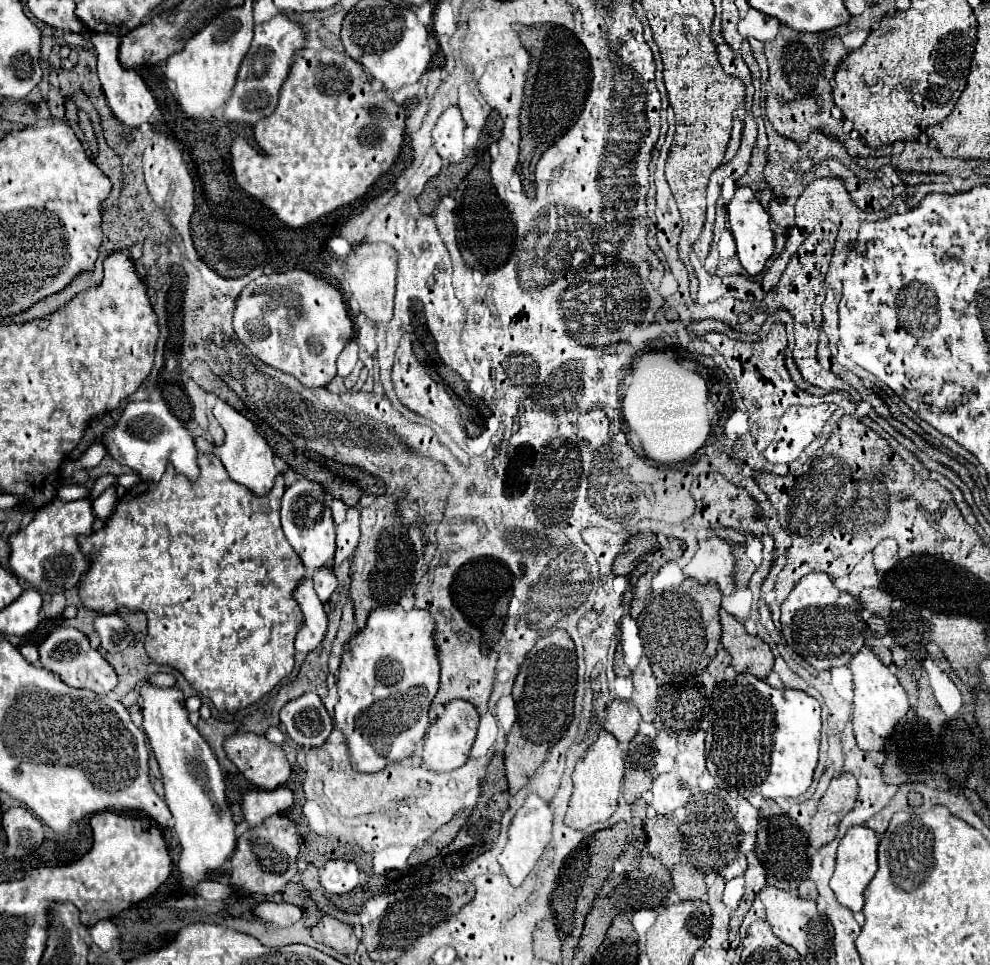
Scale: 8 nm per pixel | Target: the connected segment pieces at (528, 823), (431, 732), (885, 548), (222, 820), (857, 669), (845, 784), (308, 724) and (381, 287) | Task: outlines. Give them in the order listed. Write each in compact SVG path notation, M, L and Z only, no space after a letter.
M527 795L525 803L521 805L521 809L517 809L517 813L511 819L507 831L507 845L503 853L497 857L497 861L501 863L507 875L529 875L549 839L551 839L551 805L539 795Z
M461 699L445 703L443 713L429 725L425 733L423 755L421 755L425 767L433 773L445 773L445 771L453 771L459 765L463 765L469 759L469 749L475 741L477 725L479 725L479 715L471 703L461 701Z
M893 539L881 541L873 549L873 565L877 571L889 571L897 563L897 543Z
M147 681L141 689L141 697L145 701L143 727L163 773L165 801L175 819L175 831L181 843L179 871L185 887L193 893L195 885L205 879L209 871L221 869L235 851L235 823L225 803L223 773L205 739L189 723L185 697L179 689L159 689Z
M863 647L857 655L851 657L849 669L853 675L853 733L857 739L857 745L865 751L883 751L885 739L893 733L899 719L911 709L905 689L899 685L897 677L891 673L889 667L885 667L871 649Z
M841 773L831 779L829 789L817 803L817 813L811 819L809 845L823 847L837 835L837 823L851 811L859 793L859 785L849 773Z
M305 693L281 709L281 725L301 747L321 747L331 733L331 717L317 693Z
M367 243L357 245L357 249L345 261L345 283L353 299L359 303L361 313L375 321L377 325L389 323L393 315L393 295L395 295L395 269L397 269L397 255L387 243Z

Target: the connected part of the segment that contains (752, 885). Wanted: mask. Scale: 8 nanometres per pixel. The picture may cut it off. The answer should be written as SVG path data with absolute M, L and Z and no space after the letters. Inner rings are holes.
M749 851L747 861L749 861L749 867L745 871L745 899L753 901L759 889L765 887L765 869L761 867L755 851Z

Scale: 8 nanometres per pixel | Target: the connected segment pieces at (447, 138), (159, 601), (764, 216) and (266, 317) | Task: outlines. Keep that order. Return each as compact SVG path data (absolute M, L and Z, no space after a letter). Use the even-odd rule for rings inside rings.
M457 105L447 107L433 129L435 149L449 163L459 163L465 157L463 129L465 129L465 123Z
M199 453L197 455L197 467L199 467L199 477L197 481L189 481L185 475L177 475L173 465L167 465L167 471L159 483L153 481L143 481L131 487L115 505L115 511L111 517L105 521L105 527L91 533L91 535L79 535L77 543L81 553L89 559L87 571L81 575L79 581L79 599L85 609L89 611L101 611L101 613L113 613L117 607L125 607L129 611L141 611L147 615L147 637L145 637L145 651L147 655L163 665L163 667L173 667L179 671L187 683L199 691L203 697L211 699L217 711L239 711L249 707L251 703L257 703L263 695L267 695L283 677L287 677L293 667L295 667L295 637L299 633L303 613L301 607L295 603L295 589L301 583L301 579L307 577L307 569L301 563L301 557L293 551L289 541L283 535L281 521L279 521L279 511L281 511L281 497L285 493L285 477L279 473L273 485L273 491L267 495L253 495L249 489L241 487L241 483L235 483L229 479L223 463L217 459L213 453Z
M739 187L735 197L727 205L727 217L729 217L731 233L733 233L735 243L737 243L737 257L741 261L743 269L749 275L761 273L761 269L765 267L767 259L773 255L773 249L775 249L773 233L769 229L769 213L761 207L761 203L755 199L755 195L749 187Z
M302 269L261 275L245 285L237 299L233 325L241 343L257 359L293 375L305 387L325 387L335 377L335 359L353 335L343 295L325 279Z

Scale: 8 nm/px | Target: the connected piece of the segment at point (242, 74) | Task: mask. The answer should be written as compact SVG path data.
M277 15L267 23L255 25L255 35L249 47L249 55L243 59L243 65L239 69L237 83L233 87L233 93L229 101L225 103L223 117L227 121L237 123L257 123L265 115L273 113L277 105L277 95L281 89L281 83L285 81L285 75L289 71L289 63L293 59L293 51L301 49L305 41L305 35L297 23L287 19L285 15Z

